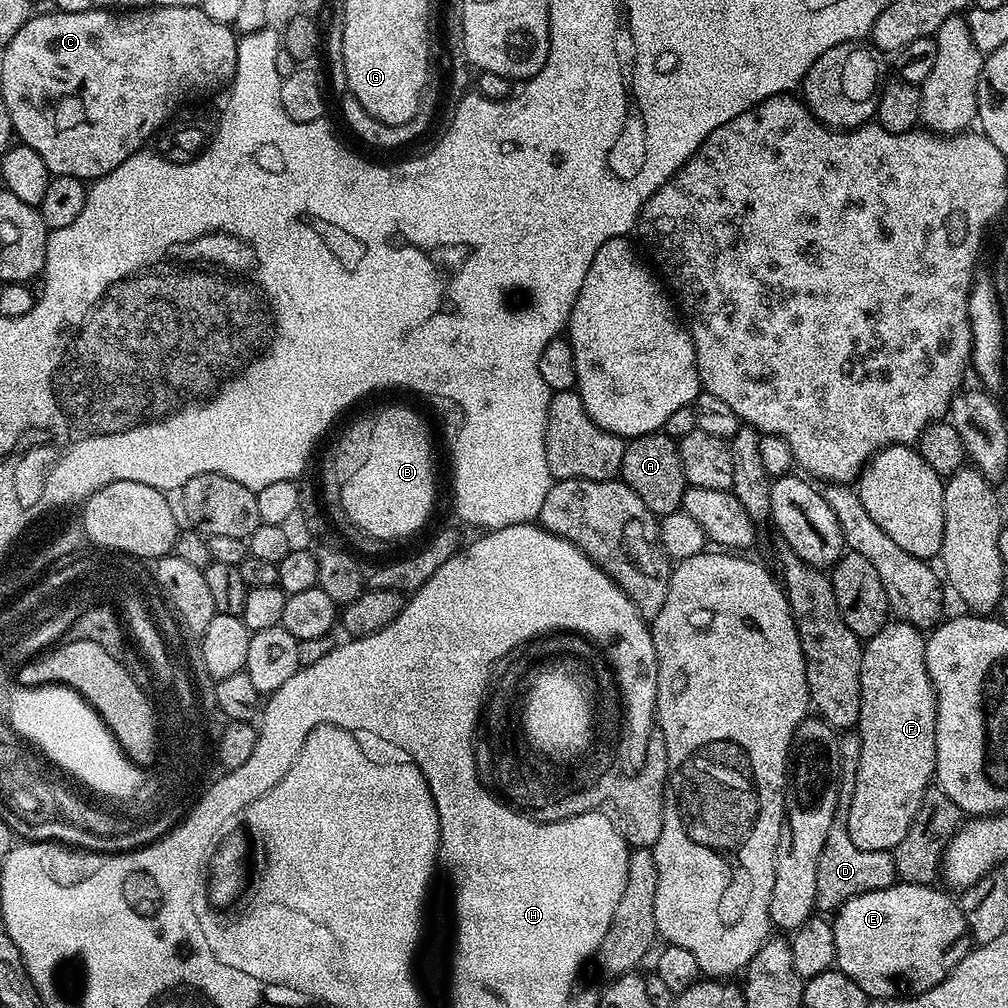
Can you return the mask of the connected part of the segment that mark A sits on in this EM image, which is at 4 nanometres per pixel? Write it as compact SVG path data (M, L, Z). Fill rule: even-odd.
M663 430L645 436L633 436L625 443L619 479L630 486L630 490L634 490L634 494L638 494L638 498L642 498L642 502L646 502L646 506L658 518L681 511L682 494L689 487L682 470L680 445Z

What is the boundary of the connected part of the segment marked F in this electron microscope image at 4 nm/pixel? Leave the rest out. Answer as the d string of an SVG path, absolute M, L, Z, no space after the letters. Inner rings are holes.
M893 619L863 645L861 654L860 757L854 762L856 781L848 796L848 833L858 850L892 852L906 838L914 814L933 783L936 770L936 691L926 670L926 636L907 620Z

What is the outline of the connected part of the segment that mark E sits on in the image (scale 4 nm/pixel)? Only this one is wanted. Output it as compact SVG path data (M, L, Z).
M897 882L882 890L858 894L835 909L836 920L831 921L836 951L835 967L858 982L858 986L862 986L870 998L903 998L941 984L969 952L970 940L966 935L964 914L959 903L938 889L927 884Z

